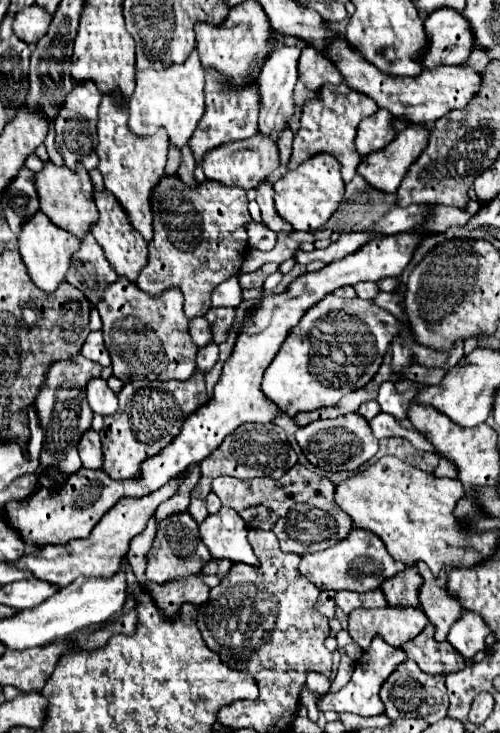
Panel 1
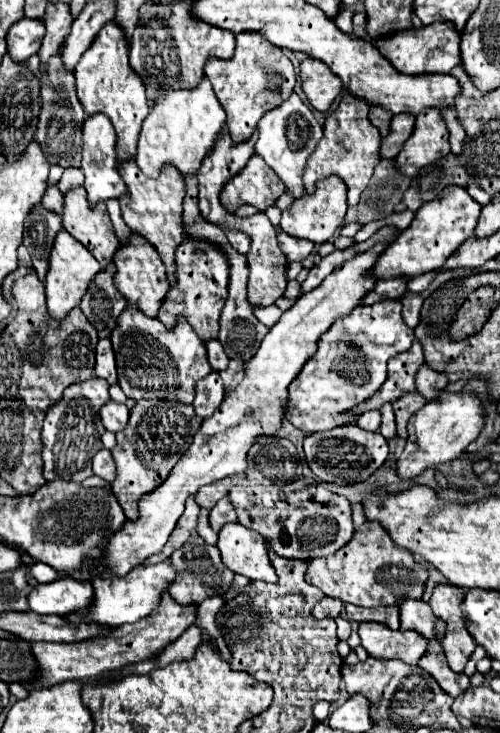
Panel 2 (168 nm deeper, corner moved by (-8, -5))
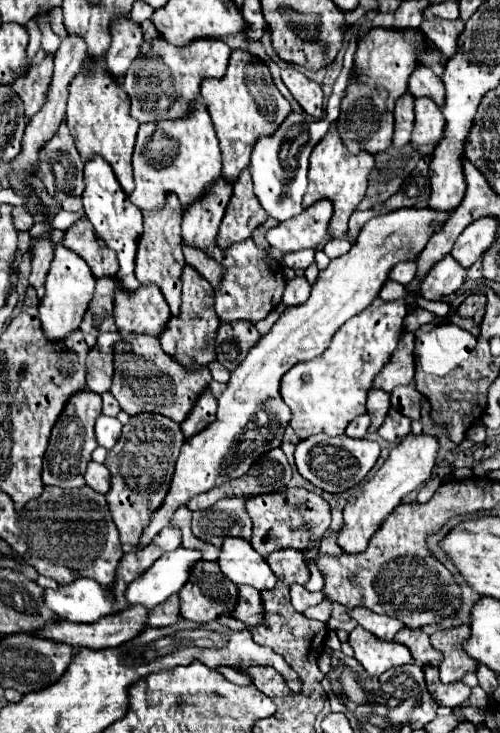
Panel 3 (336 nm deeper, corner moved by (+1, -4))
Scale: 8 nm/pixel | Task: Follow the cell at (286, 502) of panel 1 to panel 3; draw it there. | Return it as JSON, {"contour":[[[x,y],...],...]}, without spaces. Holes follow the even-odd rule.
{"contour":[[[289,488],[289,490],[279,490],[273,494],[247,496],[245,508],[253,520],[251,546],[263,558],[267,558],[271,552],[281,548],[295,548],[295,550],[319,548],[323,534],[331,526],[329,504],[319,494],[309,492],[305,488]]]}

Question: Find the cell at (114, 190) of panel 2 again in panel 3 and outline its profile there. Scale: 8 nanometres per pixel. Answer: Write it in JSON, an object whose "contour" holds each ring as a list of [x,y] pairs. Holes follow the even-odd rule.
{"contour":[[[93,156],[93,160],[85,162],[83,170],[83,180],[85,180],[85,190],[83,190],[83,206],[85,206],[85,216],[93,224],[95,234],[111,248],[117,252],[119,258],[119,272],[117,278],[125,290],[135,290],[139,286],[139,280],[135,278],[135,250],[137,250],[137,238],[143,232],[143,218],[141,210],[131,204],[129,196],[121,192],[121,186],[117,184],[117,178],[113,176],[113,170],[109,168],[107,160],[101,156]]]}

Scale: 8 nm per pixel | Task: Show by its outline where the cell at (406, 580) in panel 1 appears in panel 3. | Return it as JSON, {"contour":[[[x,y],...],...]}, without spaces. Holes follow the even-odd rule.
{"contour":[[[403,626],[401,632],[397,632],[395,640],[401,642],[401,644],[405,644],[411,650],[411,654],[413,654],[413,658],[415,658],[415,662],[419,666],[425,666],[425,664],[439,666],[441,660],[443,660],[443,654],[431,646],[429,636],[421,628]]]}

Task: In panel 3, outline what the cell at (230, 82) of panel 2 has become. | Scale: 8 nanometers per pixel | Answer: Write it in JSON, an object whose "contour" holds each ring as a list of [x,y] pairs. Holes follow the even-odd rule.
{"contour":[[[233,50],[227,72],[221,80],[209,78],[201,82],[201,96],[215,124],[217,138],[221,142],[223,156],[223,178],[235,182],[243,168],[249,166],[249,156],[255,140],[261,134],[271,134],[279,128],[285,116],[291,112],[289,102],[273,84],[269,66],[247,50]]]}

